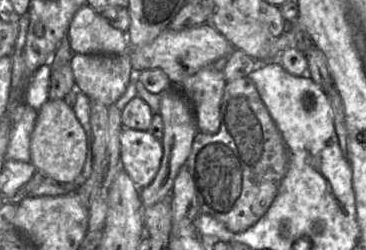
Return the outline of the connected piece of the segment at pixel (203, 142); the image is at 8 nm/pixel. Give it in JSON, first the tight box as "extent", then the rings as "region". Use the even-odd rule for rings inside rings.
{"extent":[185,76,289,233],"region":[[[247,76],[226,83],[221,100],[219,130],[215,134],[198,131],[185,165],[195,183],[200,213],[213,216],[229,231],[239,233],[252,227],[267,212],[288,171],[289,159],[289,151],[281,133],[261,100],[254,83]]]}

